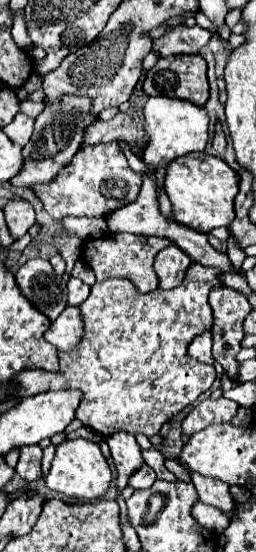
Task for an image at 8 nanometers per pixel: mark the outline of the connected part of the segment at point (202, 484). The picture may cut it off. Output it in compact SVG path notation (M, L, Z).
M191 472L191 480L193 480L193 486L199 492L201 502L223 510L229 518L233 518L233 514L235 514L233 508L237 508L239 504L233 500L233 496L229 492L229 484L225 484L221 480L205 478L205 476L197 474L197 472Z

